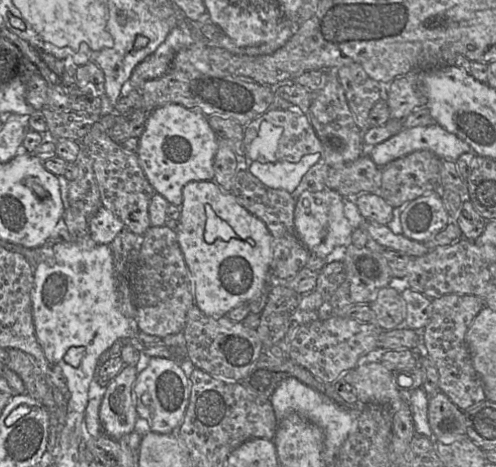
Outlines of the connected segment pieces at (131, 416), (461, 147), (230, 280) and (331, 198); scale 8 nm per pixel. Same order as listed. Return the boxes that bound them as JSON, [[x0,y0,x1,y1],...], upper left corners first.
[[99,365,138,439],[367,124,472,167],[176,180,272,316],[295,187,353,259]]

